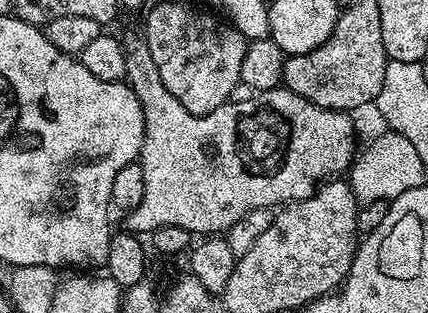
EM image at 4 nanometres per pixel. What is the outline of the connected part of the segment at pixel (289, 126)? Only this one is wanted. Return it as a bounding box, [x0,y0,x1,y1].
[121,30,357,237]

